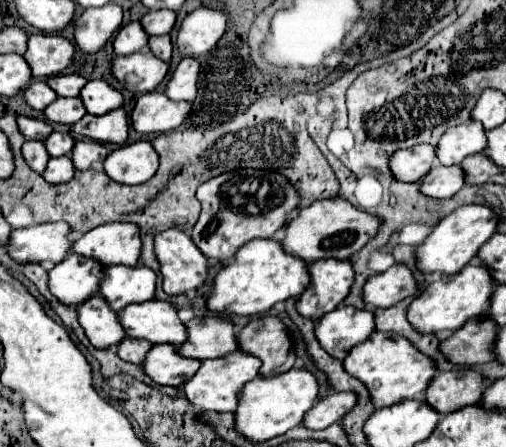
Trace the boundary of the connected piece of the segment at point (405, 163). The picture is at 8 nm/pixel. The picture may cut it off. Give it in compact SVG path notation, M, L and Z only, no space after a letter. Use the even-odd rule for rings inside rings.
M420 143L410 149L400 149L390 157L390 169L396 179L412 183L420 181L436 163L436 147Z

